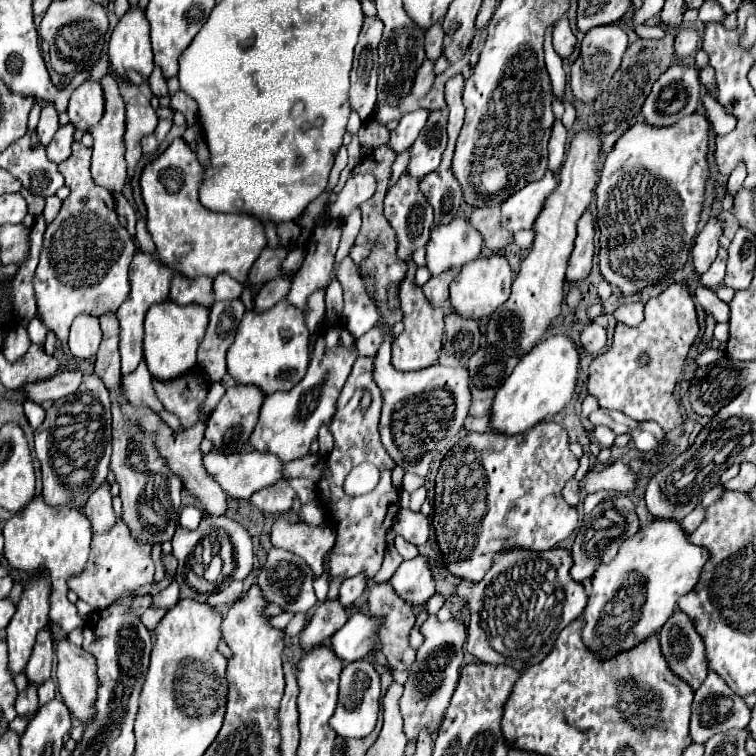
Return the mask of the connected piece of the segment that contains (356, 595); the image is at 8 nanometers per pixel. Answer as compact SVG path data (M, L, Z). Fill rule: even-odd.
M350 577L348 581L342 583L338 601L344 607L350 607L350 605L354 605L362 597L364 591L366 591L366 577Z

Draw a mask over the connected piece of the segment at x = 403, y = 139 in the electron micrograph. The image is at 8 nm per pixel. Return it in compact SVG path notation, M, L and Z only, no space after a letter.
M418 109L418 111L412 111L412 113L406 113L402 119L400 119L400 125L390 131L390 149L400 155L402 151L408 151L416 137L420 135L422 127L426 125L426 119L428 119L428 111L426 109Z

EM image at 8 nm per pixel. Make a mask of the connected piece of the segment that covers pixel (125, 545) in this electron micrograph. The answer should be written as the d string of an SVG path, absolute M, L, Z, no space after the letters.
M116 521L114 529L92 537L92 551L90 551L88 565L86 565L84 573L80 573L80 577L72 577L72 581L68 581L68 587L82 601L86 601L94 611L106 609L118 597L122 597L126 591L134 591L142 585L152 583L154 563L152 563L150 551L152 549L148 549L148 545L140 545L130 537L124 523Z

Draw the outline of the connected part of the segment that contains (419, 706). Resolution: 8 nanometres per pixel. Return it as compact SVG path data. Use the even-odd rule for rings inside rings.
M430 615L426 623L420 627L420 631L424 635L424 643L416 649L416 659L410 667L408 681L404 683L404 695L400 699L404 733L408 741L416 741L422 729L426 729L432 737L438 735L444 711L448 709L450 697L460 679L460 663L464 657L462 645L466 641L466 629L462 619L450 619L446 623L438 623L436 615Z

